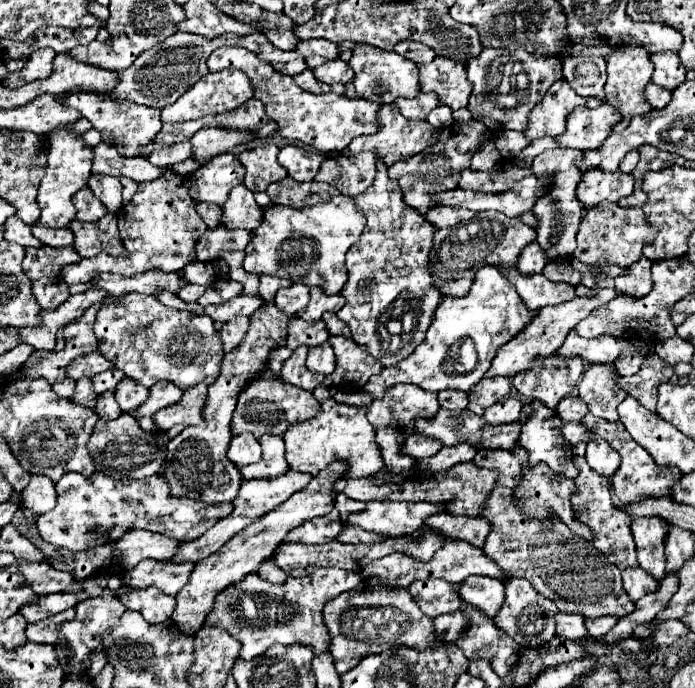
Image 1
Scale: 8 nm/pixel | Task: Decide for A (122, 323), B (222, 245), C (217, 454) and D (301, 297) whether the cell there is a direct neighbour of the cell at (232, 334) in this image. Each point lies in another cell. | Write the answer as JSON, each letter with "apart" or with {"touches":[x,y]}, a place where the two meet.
{"A":{"touches":[222,343]},"B":"apart","C":{"touches":[243,337]},"D":"apart"}

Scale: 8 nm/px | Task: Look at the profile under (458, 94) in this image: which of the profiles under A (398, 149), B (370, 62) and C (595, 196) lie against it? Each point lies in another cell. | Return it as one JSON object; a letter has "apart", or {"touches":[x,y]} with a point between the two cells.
{"A":"apart","B":{"touches":[418,78]},"C":"apart"}

